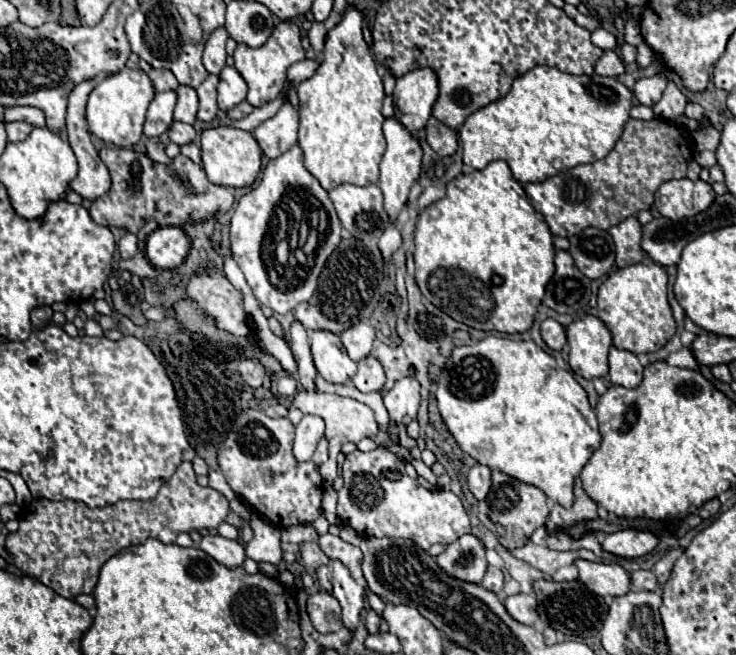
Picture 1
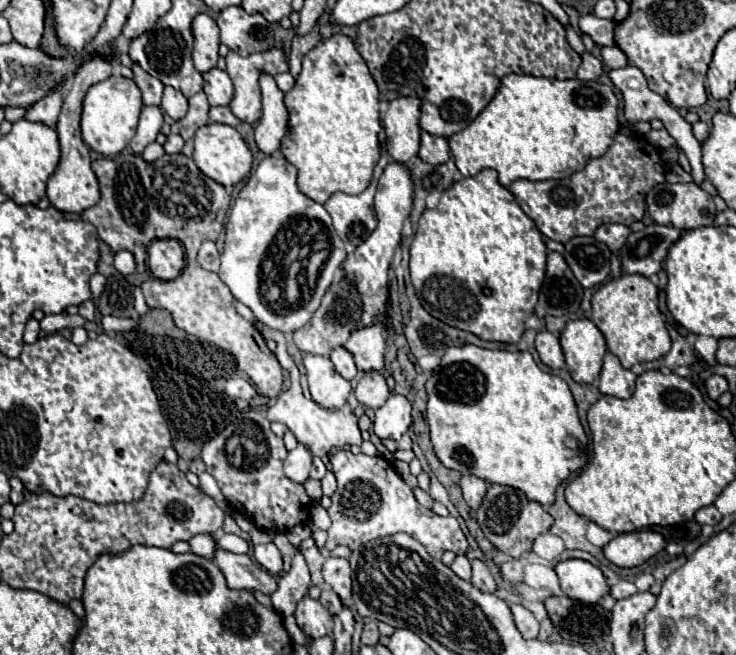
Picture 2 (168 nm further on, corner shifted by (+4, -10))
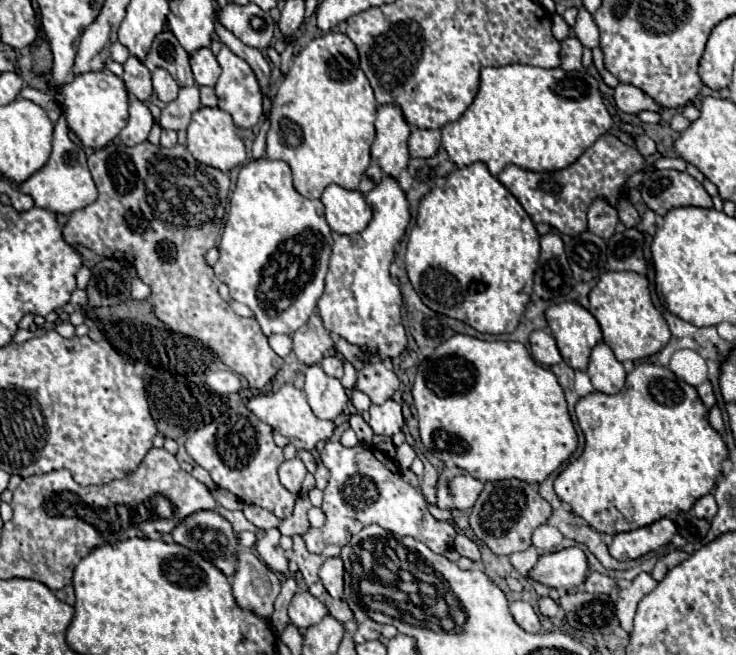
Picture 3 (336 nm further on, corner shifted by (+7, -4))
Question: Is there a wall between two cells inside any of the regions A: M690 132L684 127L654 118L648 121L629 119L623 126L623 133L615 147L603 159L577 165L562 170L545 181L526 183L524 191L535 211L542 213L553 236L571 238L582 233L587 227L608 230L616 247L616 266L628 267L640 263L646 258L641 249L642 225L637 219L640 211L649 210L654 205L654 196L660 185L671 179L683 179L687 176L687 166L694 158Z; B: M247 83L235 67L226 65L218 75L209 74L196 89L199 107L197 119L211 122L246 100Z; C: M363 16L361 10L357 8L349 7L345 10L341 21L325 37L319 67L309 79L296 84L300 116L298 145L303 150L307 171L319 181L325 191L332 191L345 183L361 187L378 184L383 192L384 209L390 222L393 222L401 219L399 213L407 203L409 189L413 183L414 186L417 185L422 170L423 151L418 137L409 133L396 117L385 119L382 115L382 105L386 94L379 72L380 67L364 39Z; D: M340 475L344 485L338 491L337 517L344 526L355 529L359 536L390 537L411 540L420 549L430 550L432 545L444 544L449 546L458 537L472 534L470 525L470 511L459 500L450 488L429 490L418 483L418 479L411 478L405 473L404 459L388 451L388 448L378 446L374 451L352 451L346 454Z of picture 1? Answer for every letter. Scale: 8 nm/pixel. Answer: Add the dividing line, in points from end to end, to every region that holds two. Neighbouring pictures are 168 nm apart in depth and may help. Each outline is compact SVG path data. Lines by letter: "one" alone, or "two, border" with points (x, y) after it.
A: two, border (636, 216), (627, 216), (608, 230)
B: two, border (218, 75), (216, 105), (220, 112)
C: two, border (385, 119), (381, 125), (385, 140), (385, 150), (379, 163), (378, 183)
D: one

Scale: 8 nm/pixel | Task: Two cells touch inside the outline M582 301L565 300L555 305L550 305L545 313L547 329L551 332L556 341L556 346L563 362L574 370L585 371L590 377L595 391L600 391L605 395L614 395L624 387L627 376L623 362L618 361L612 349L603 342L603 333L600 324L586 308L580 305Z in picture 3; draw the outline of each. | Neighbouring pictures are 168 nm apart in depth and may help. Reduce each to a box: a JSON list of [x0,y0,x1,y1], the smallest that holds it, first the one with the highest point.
[[545,300,603,371],[585,342,627,395]]

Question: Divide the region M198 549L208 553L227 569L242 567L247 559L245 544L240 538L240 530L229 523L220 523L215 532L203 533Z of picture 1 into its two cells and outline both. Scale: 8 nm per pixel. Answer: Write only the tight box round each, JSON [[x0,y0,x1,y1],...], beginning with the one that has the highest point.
[[215,523,240,540],[198,532,248,569]]

